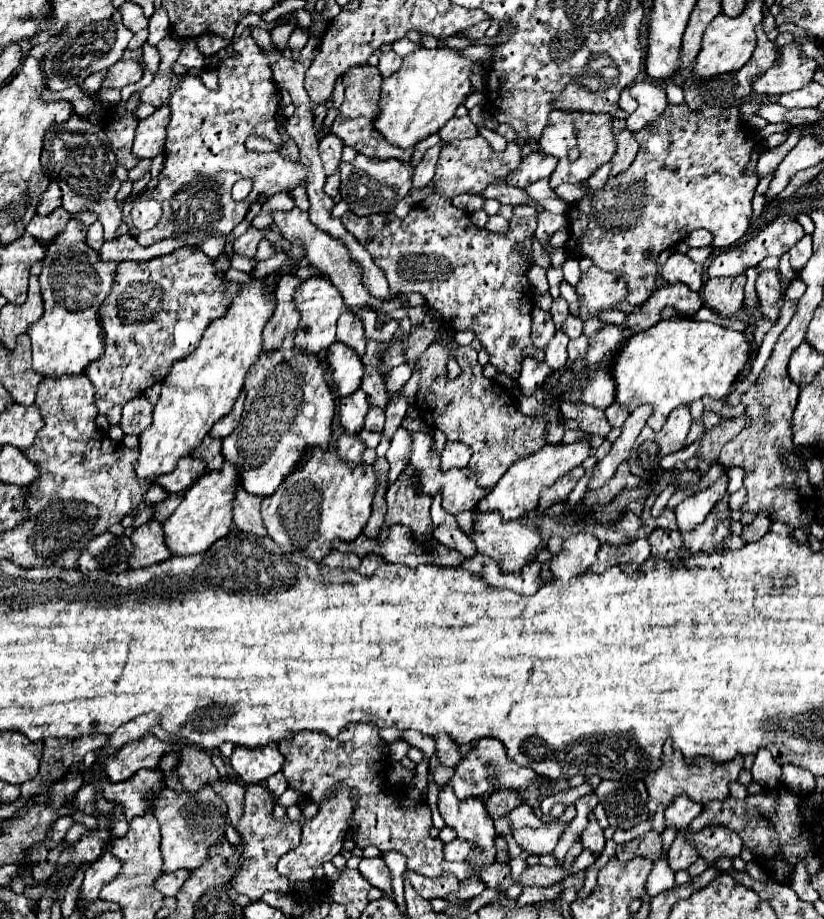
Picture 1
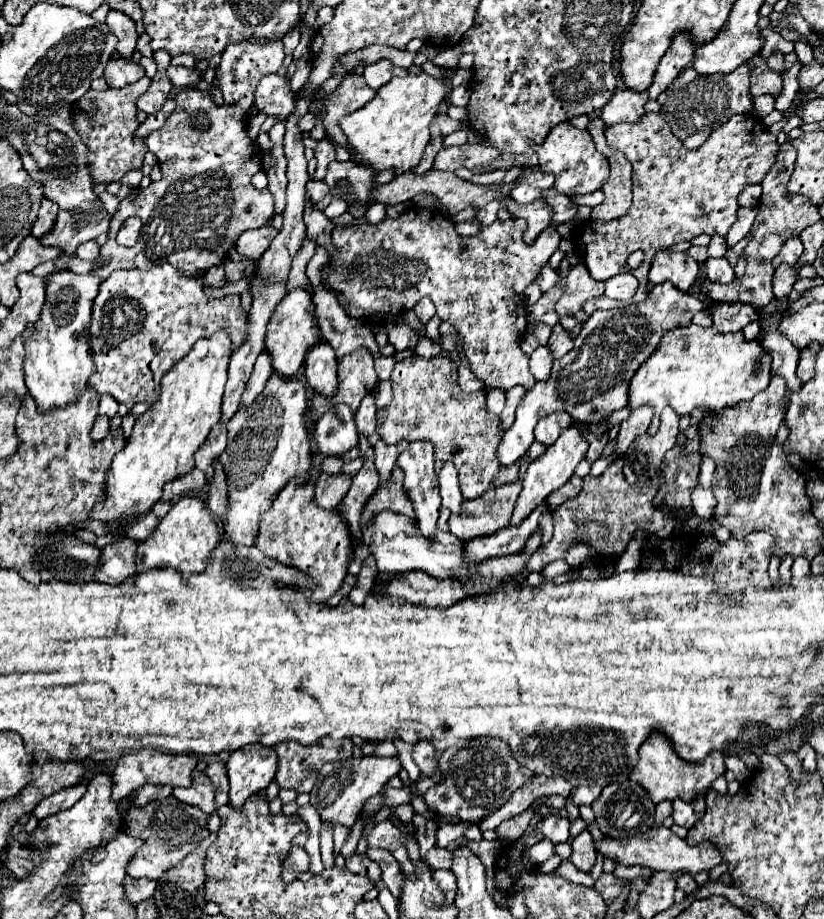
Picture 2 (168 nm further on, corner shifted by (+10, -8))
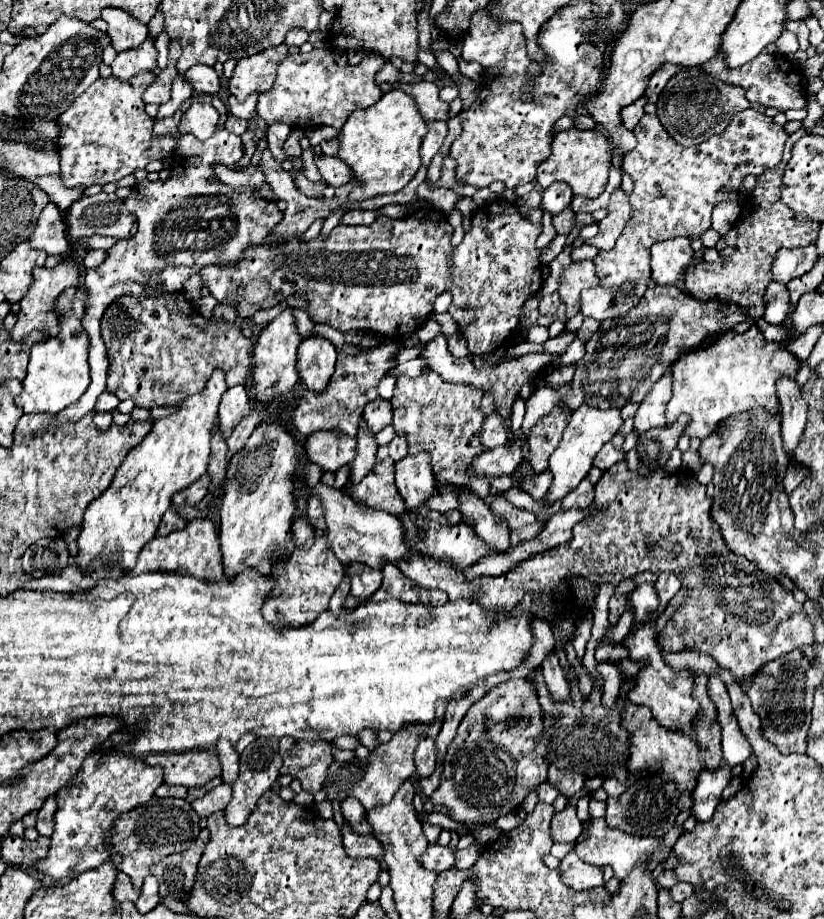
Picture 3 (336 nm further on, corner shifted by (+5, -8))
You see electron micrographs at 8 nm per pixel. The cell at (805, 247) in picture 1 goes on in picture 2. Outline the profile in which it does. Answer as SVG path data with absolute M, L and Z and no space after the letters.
M782 263L776 271L774 271L774 295L776 297L786 297L792 291L792 285L796 281L796 267Z

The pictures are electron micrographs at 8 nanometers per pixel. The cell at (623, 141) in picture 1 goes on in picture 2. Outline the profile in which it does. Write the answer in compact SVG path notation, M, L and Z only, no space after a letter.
M614 149L608 163L610 177L602 183L606 199L592 209L592 217L602 221L610 221L624 215L632 204L631 164L621 152Z

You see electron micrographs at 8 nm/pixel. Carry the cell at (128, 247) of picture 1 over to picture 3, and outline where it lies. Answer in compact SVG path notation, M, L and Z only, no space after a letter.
M49 203L37 221L37 227L29 239L33 249L43 249L49 255L69 255L69 239L65 233L65 223L61 219L61 211L55 203Z

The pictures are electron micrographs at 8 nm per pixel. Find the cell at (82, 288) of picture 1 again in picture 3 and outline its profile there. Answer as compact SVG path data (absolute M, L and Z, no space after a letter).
M83 289L65 291L57 299L57 311L61 313L61 331L57 337L49 337L45 343L33 345L27 377L23 379L23 389L17 395L17 405L25 413L59 413L75 403L89 387L89 339L81 325L85 299L87 295L83 295Z

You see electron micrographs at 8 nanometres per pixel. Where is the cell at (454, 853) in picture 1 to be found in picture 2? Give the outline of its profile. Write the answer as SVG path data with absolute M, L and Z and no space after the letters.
M432 847L426 855L426 863L430 865L430 869L450 869L452 867L452 855L448 849Z

